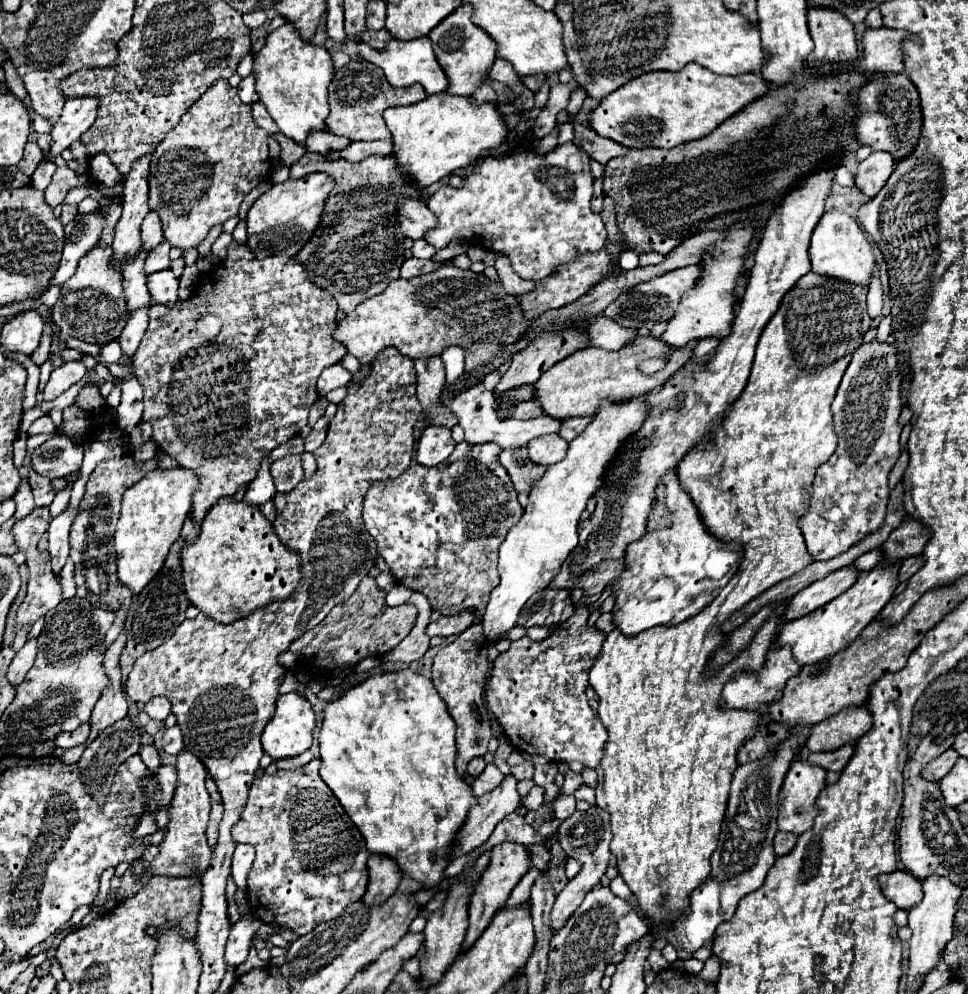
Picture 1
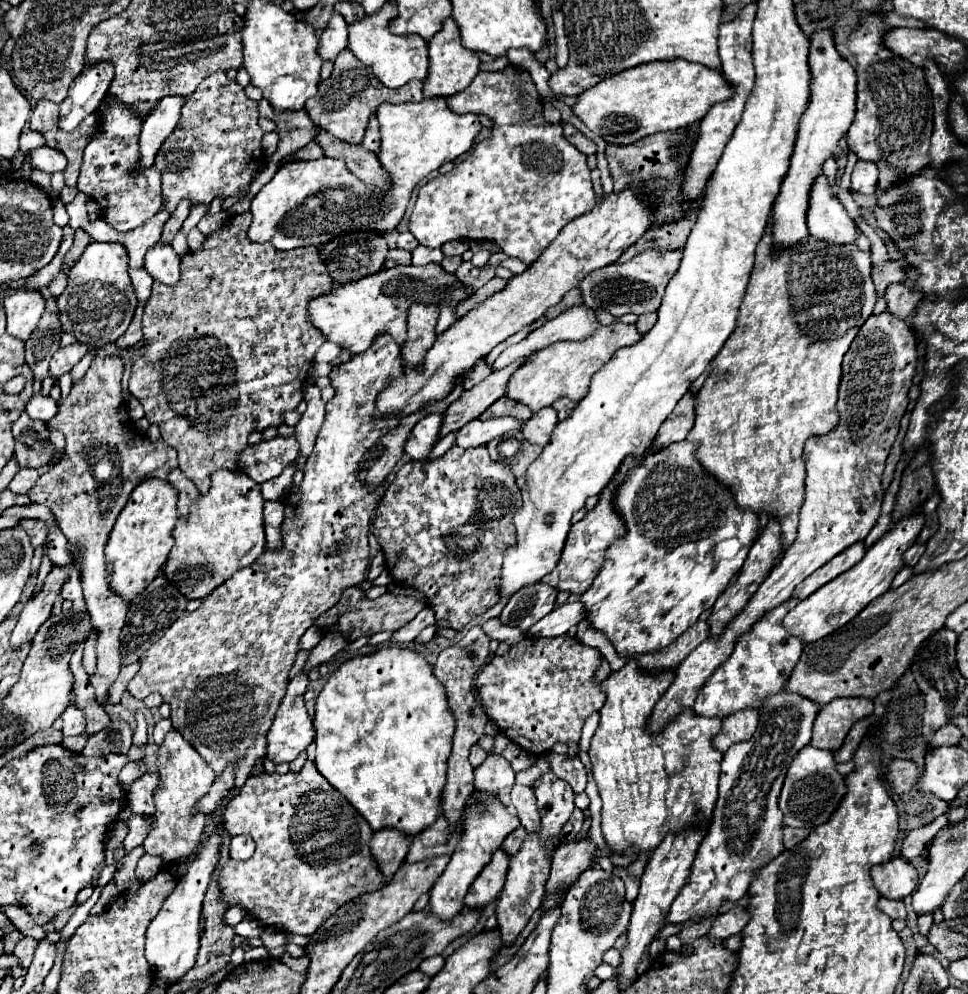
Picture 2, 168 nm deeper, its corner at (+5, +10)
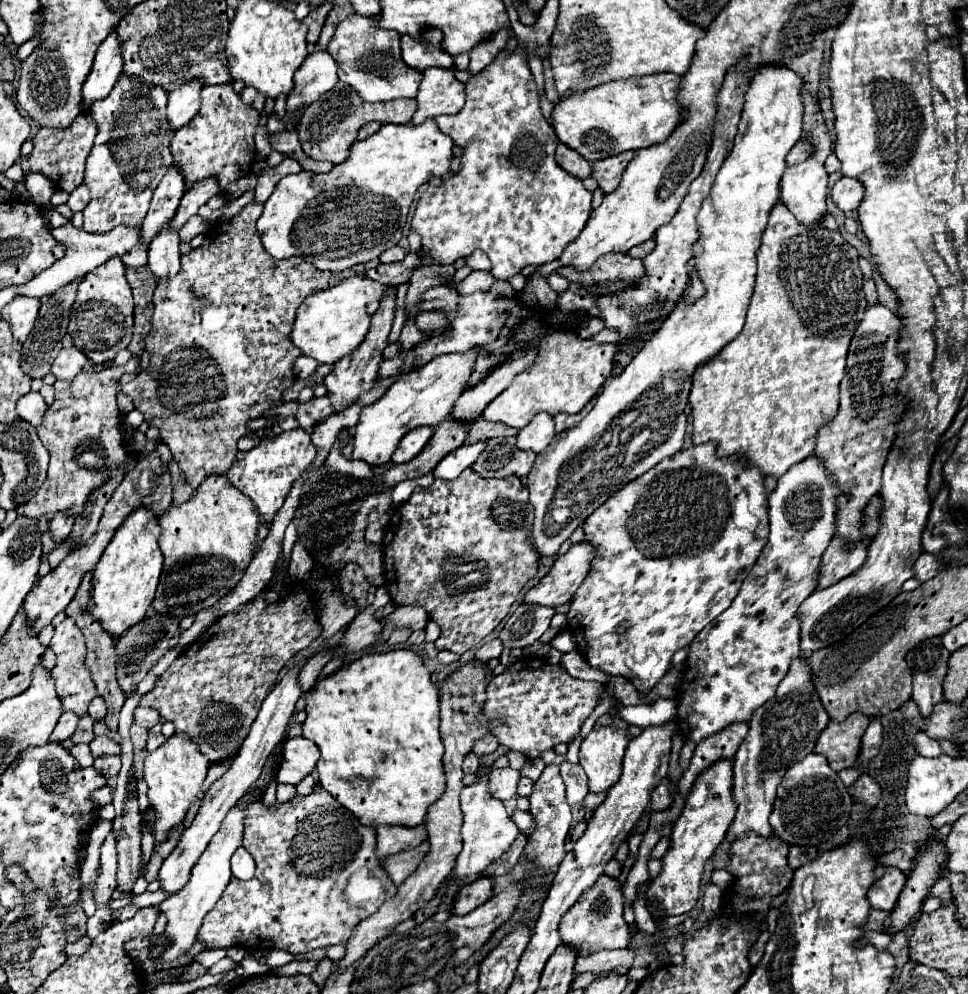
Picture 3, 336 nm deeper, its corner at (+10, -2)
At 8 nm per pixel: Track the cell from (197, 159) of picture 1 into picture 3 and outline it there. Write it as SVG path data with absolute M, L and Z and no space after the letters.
M230 84L204 86L198 114L192 122L178 128L170 142L174 166L182 172L184 186L190 188L206 178L216 178L220 192L226 192L232 182L248 176L256 158L254 132L258 128L258 118L260 112L248 104L242 104Z

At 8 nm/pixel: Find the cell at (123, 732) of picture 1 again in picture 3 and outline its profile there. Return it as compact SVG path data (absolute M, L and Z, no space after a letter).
M100 756L92 764L96 770L100 770L106 776L116 776L120 772L120 756Z

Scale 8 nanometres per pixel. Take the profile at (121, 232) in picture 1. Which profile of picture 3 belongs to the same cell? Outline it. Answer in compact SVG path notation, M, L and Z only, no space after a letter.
M192 80L168 94L166 116L172 130L182 128L186 122L192 120L192 116L196 116L200 108L200 90L202 84L198 80Z

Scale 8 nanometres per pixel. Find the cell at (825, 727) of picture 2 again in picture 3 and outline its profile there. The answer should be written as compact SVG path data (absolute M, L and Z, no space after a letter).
M862 712L850 714L844 722L830 722L816 742L814 752L828 758L832 770L840 772L856 764L856 756L860 750L860 738L868 728L870 718Z

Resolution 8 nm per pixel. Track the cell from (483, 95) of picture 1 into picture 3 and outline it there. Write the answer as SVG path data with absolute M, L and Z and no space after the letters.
M516 48L514 54L500 52L492 64L466 82L466 104L462 112L458 118L456 114L436 118L440 130L452 136L454 144L464 148L464 154L460 172L446 178L438 188L428 186L418 200L410 230L420 234L422 250L434 262L454 264L478 248L492 260L492 276L498 280L508 280L524 272L526 266L556 260L564 246L582 232L592 212L592 192L584 188L580 178L556 164L554 152L558 138L552 124L548 124L540 112L534 76L520 48Z

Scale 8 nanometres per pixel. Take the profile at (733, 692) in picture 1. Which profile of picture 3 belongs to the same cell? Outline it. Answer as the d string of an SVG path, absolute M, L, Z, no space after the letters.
M808 456L804 462L792 466L788 474L778 478L778 486L768 496L770 536L760 558L752 566L748 578L742 582L732 606L712 620L690 644L688 670L680 686L680 730L686 740L700 742L706 736L718 734L732 722L748 722L756 708L772 700L776 686L788 674L792 658L800 654L800 622L794 618L798 606L814 592L816 572L828 542L834 536L834 500L838 488L826 474L816 456Z

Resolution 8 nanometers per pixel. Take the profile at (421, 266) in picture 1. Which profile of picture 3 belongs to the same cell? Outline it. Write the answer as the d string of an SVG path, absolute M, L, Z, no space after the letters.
M392 262L392 264L378 264L376 268L370 268L366 272L368 278L378 280L386 286L398 286L402 282L408 282L412 278L412 268L406 268L402 262Z

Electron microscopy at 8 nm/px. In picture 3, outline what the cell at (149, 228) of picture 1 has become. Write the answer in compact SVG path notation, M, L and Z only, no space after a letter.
M120 74L112 92L90 106L98 134L86 160L84 184L92 198L82 212L84 230L102 234L116 226L138 228L144 222L152 194L172 164L166 102L168 94L160 86L148 86Z

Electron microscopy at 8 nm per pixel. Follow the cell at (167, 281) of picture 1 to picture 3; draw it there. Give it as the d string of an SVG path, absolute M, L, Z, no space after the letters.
M168 226L152 240L148 248L148 268L158 278L174 278L180 270L180 238L176 232L170 232Z

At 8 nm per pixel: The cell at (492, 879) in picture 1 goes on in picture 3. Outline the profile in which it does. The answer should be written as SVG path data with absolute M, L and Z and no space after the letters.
M480 876L478 880L466 884L458 892L458 896L456 896L454 904L452 904L452 914L464 916L464 914L472 912L474 908L482 906L484 902L488 902L488 898L492 898L492 894L494 894L492 892L492 882L494 880L490 876Z

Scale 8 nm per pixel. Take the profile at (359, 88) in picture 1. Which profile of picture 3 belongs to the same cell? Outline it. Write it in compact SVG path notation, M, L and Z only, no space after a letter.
M338 82L336 88L328 90L328 94L322 94L312 106L308 106L308 110L304 110L296 130L306 156L340 164L348 158L350 146L356 142L356 134L366 122L382 120L382 124L410 124L414 112L416 112L414 98L370 104L370 102L364 102L360 94L352 90L352 86L344 86L344 82Z

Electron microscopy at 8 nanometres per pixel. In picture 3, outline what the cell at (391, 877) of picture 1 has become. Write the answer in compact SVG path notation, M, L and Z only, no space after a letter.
M380 826L376 828L376 856L378 860L384 860L392 854L398 854L402 850L412 850L422 844L426 838L426 828L404 828L404 826Z

